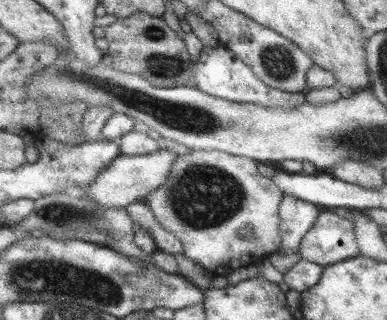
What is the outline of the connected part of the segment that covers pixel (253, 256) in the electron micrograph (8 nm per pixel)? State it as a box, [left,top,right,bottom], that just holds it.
[144,150,283,276]

